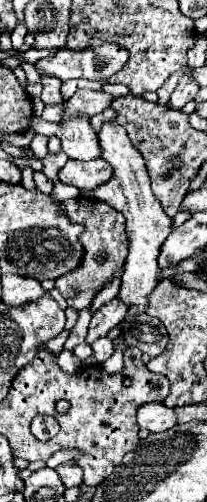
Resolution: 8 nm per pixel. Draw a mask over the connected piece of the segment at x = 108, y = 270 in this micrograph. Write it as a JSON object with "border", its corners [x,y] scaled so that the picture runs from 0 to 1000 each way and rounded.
{"border":[[[440,392],[324,396],[295,404],[295,412],[343,432],[353,444],[411,448],[411,464],[382,472],[382,480],[401,484],[411,508],[401,508],[391,532],[285,552],[266,560],[266,568],[295,580],[295,588],[314,592],[314,600],[333,604],[333,612],[391,620],[440,604],[440,592],[546,556],[546,540],[565,540],[594,528],[594,520],[623,504],[614,500],[614,468],[604,468],[604,432],[575,420],[536,416],[517,404],[459,400]]]}

